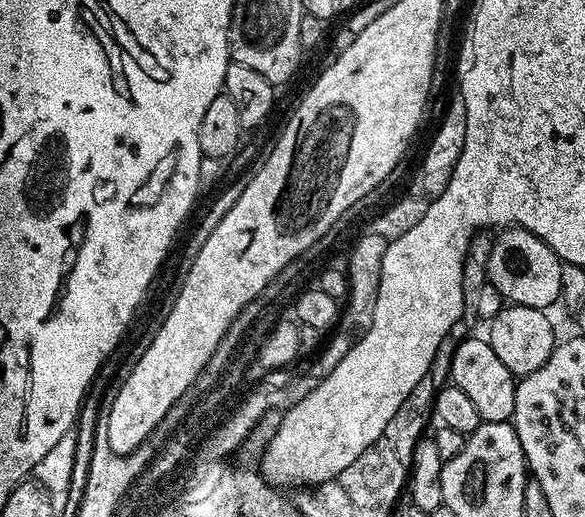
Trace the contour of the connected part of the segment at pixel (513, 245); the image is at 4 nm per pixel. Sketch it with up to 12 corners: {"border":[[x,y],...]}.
{"border":[[522,227],[489,247],[489,283],[518,307],[561,299],[562,260]]}

